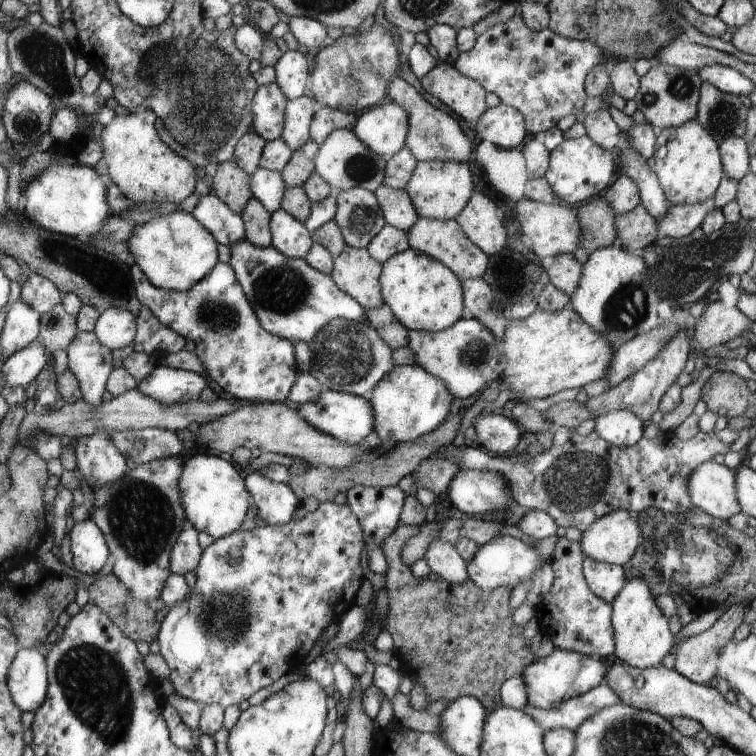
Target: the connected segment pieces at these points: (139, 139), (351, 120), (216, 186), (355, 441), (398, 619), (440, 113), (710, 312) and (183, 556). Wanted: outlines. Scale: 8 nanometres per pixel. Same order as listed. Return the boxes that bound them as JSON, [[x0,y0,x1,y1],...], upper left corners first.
[[100,110,196,205],[309,106,358,145],[212,160,251,215],[297,390,375,445],[381,525,534,710],[388,78,472,162],[690,301,753,360],[171,527,202,575]]

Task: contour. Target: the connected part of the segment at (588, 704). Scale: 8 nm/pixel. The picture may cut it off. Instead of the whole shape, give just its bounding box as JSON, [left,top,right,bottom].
[521,683,622,732]

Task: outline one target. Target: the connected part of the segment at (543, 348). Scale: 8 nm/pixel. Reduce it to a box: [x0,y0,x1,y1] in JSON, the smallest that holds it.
[501,306,615,402]

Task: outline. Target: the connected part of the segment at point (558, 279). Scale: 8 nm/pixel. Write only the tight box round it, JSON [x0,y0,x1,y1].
[547,253,583,297]

